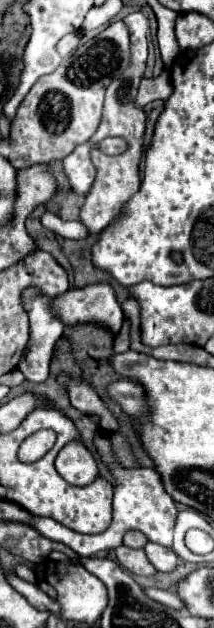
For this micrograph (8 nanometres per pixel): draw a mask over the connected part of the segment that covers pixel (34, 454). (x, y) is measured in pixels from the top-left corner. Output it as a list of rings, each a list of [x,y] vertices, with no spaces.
[[[43,429],[28,436],[20,445],[18,458],[31,463],[42,458],[55,444],[57,435],[53,430]]]

